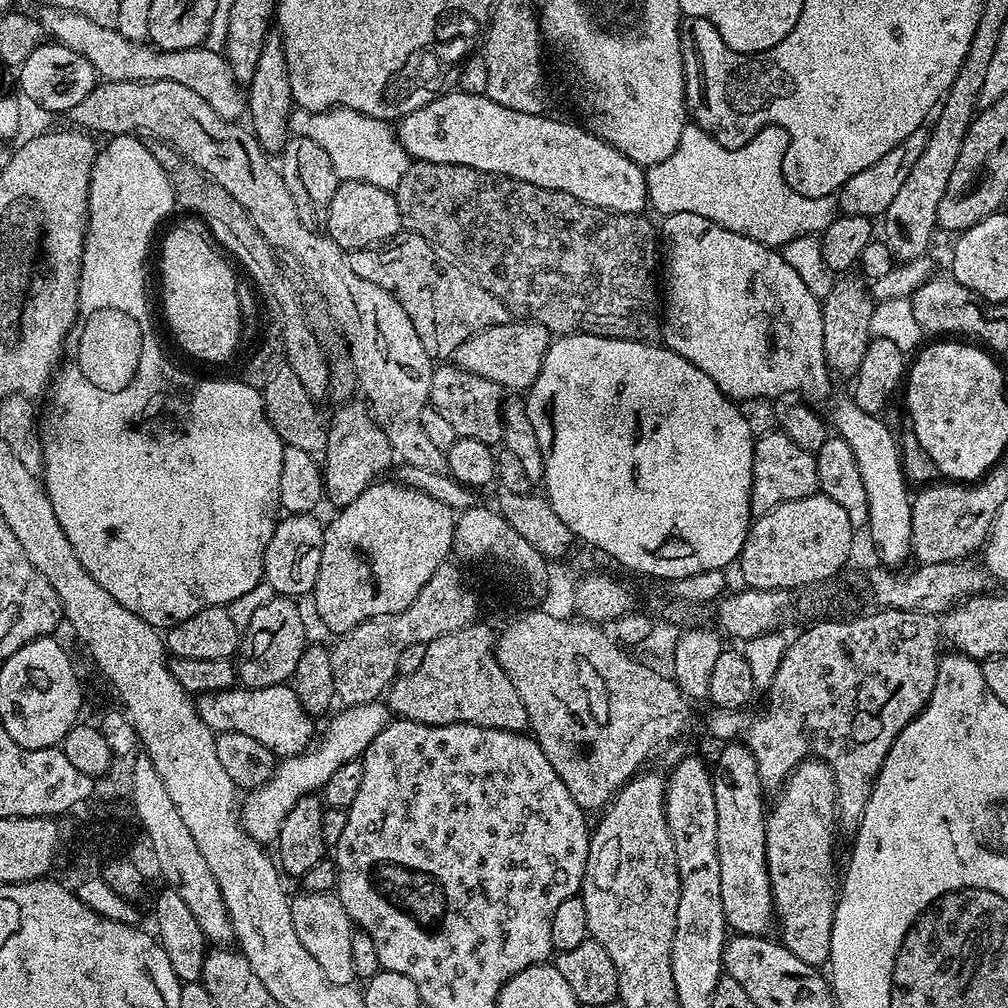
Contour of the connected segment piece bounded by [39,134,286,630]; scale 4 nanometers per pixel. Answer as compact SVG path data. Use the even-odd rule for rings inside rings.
M135 135L113 136L107 141L108 149L101 147L96 154L96 165L92 167L90 174L90 190L88 191L88 231L84 233L84 249L82 250L82 262L80 263L80 310L78 313L78 327L74 332L74 342L69 343L66 348L66 359L59 365L54 379L50 385L50 397L52 401L48 404L48 409L43 409L40 425L40 441L42 442L42 454L44 455L44 471L42 473L42 486L50 498L50 506L54 506L54 518L58 518L58 526L66 533L66 538L70 538L70 546L74 546L74 554L78 554L78 562L86 566L90 578L110 594L110 598L115 598L117 602L122 602L126 610L138 614L142 622L146 622L150 627L157 630L167 630L174 627L178 622L186 622L186 618L194 618L198 610L207 608L219 608L234 602L234 598L242 598L242 594L247 594L249 590L254 590L264 580L264 555L266 546L276 529L276 522L281 515L280 495L278 494L278 482L282 479L282 454L286 447L280 435L270 426L266 418L264 409L264 398L261 389L246 386L239 378L232 380L195 380L188 372L183 372L180 368L172 368L170 361L164 357L164 352L160 349L160 344L156 341L156 332L152 329L152 316L148 313L148 296L144 293L144 263L148 260L148 247L152 244L152 235L156 232L156 227L171 214L174 209L172 198L172 183L166 178L166 170L158 166L158 158L154 158L151 147L143 139Z

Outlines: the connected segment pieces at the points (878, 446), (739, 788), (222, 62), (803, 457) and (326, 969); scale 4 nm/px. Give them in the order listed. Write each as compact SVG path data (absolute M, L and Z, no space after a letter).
M851 398L840 400L832 408L830 424L835 435L850 442L858 470L862 473L862 482L866 485L866 502L868 503L867 535L872 535L876 543L876 552L880 555L879 563L884 566L900 566L910 556L911 542L911 508L910 485L904 479L900 465L900 445L894 432L883 424L880 416L866 414Z
M728 742L710 771L714 810L718 810L718 867L722 869L722 910L733 933L768 936L774 928L772 887L766 862L766 789L758 778L754 754L747 743Z
M47 6L41 8L38 19L45 33L55 43L82 54L82 58L86 58L86 62L94 66L97 77L118 82L142 82L143 80L182 82L182 86L194 90L194 94L204 99L216 113L222 114L222 118L239 121L245 115L245 89L240 81L234 78L227 59L221 53L203 46L164 52L151 43L122 38L122 34L117 32L115 27L98 26L98 22L90 22L90 18L74 10Z
M779 430L755 437L750 490L753 517L764 516L770 510L782 506L782 502L794 502L817 495L819 486L818 466L813 453L802 450L802 446Z
M301 891L299 895L293 895L291 901L294 931L298 934L302 946L306 946L310 958L318 962L322 974L326 974L329 982L351 985L357 979L350 943L354 931L352 919L348 917L342 902L335 895L305 891Z

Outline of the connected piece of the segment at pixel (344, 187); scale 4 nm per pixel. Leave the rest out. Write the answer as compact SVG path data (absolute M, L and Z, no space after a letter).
M339 181L334 198L330 198L327 213L326 234L339 248L345 250L379 246L402 231L395 195L389 189L370 186L370 182Z

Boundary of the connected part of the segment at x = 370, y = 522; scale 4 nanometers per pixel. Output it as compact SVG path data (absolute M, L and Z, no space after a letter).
M393 482L371 484L354 502L335 513L332 521L327 521L322 542L322 566L318 566L316 585L312 587L310 600L316 603L320 620L335 634L354 630L362 622L378 614L398 614L418 598L422 586L430 582L434 570L449 559L456 539L456 516L438 498L422 494L407 484Z

